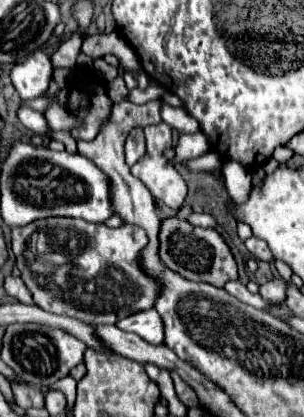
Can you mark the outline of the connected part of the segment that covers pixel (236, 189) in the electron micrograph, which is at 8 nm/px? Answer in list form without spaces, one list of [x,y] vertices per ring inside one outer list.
[[[228,161],[228,163],[224,163],[222,171],[226,177],[226,189],[228,189],[230,199],[234,203],[242,205],[244,199],[248,199],[250,187],[252,187],[252,177],[250,177],[248,169],[236,161]]]

